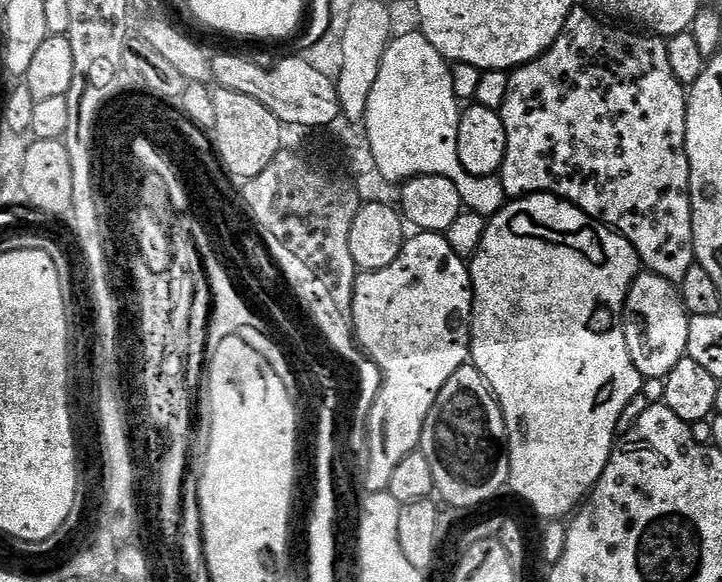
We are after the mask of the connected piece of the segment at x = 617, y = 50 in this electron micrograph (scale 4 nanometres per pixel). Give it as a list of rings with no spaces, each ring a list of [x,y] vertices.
[[[577,6],[572,9],[570,18],[566,20],[566,26],[562,30],[562,34],[554,42],[554,46],[550,46],[537,60],[532,60],[529,64],[523,64],[522,67],[515,69],[509,75],[510,90],[506,90],[506,102],[500,107],[500,117],[506,126],[506,142],[508,149],[506,150],[506,158],[502,162],[498,173],[502,186],[504,187],[504,195],[508,198],[519,198],[522,196],[531,196],[533,192],[551,192],[553,196],[561,196],[563,200],[568,200],[572,204],[579,206],[588,216],[592,216],[599,220],[601,224],[607,224],[614,231],[625,236],[634,246],[634,250],[640,255],[640,263],[649,272],[653,272],[656,276],[666,278],[670,283],[679,285],[682,278],[686,278],[686,273],[690,270],[690,266],[697,263],[694,248],[694,225],[692,225],[692,199],[688,191],[690,190],[690,162],[686,154],[686,114],[688,113],[688,97],[686,95],[685,85],[678,82],[678,78],[674,78],[674,74],[670,70],[670,54],[668,53],[667,43],[661,37],[655,34],[640,34],[644,36],[635,36],[632,32],[623,32],[620,28],[611,28],[608,24],[603,24],[599,20],[599,15],[593,14],[587,7]]]

